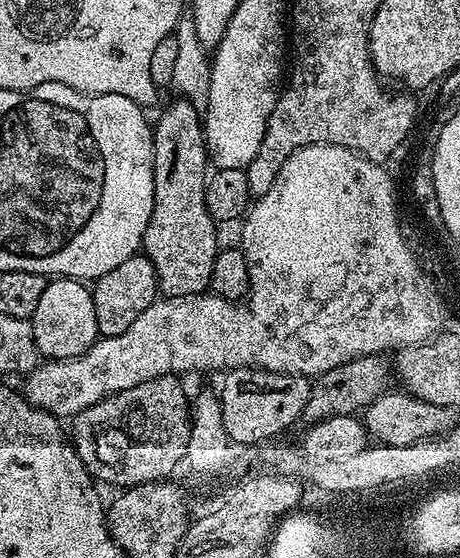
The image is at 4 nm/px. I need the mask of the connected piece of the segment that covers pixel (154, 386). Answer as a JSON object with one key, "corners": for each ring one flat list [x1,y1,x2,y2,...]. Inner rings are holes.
{"corners":[[162,374,158,378,152,380,144,380,140,384,136,384,132,388,124,388,115,394,107,394,96,404,92,404,88,408,84,408,78,414,75,414,72,419,74,425,74,438,72,434,72,445,74,451,80,456,80,460,85,464,87,472,90,473,95,479,98,478,102,482,107,482,110,486,118,486,117,488,129,488,132,486,139,486,145,482,160,482,171,477,170,474,178,466,178,461,181,463,186,457,186,445,190,439,190,419,192,417,191,407,188,405,188,398,186,402,186,394,182,391,182,386,177,377,169,374]]}

